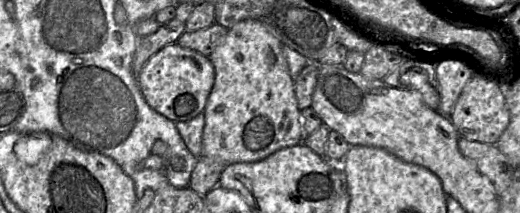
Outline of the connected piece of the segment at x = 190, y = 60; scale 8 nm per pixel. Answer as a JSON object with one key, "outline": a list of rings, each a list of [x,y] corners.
{"outline":[[[177,43],[155,53],[137,76],[147,104],[157,113],[176,122],[188,121],[204,111],[215,80],[215,70],[208,57]]]}

